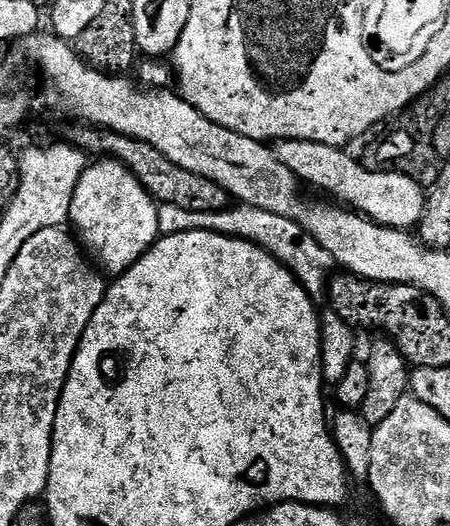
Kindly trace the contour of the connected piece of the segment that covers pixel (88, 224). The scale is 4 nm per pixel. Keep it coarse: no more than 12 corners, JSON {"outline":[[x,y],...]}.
{"outline":[[94,160],[69,225],[117,276],[158,241],[159,203],[124,164]]}

